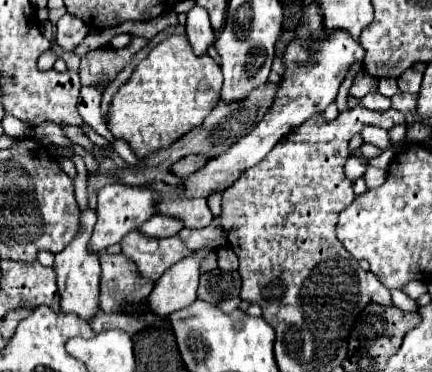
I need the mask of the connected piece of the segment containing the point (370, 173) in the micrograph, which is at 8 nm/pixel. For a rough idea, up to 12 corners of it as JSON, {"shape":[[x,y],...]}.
{"shape":[[379,168],[365,172],[367,188],[377,188],[385,182],[387,174]]}

